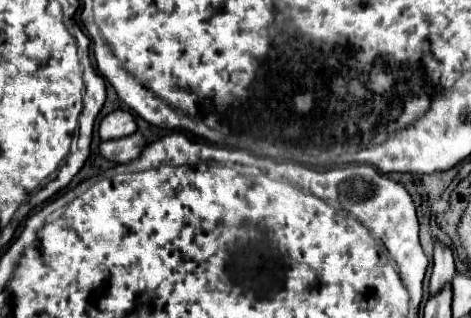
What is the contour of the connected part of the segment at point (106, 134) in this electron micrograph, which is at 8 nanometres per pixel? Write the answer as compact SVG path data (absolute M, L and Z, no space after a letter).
M112 111L108 113L102 121L100 121L100 139L106 141L106 139L120 139L120 137L126 137L126 135L132 135L134 131L138 129L134 117L130 111Z

